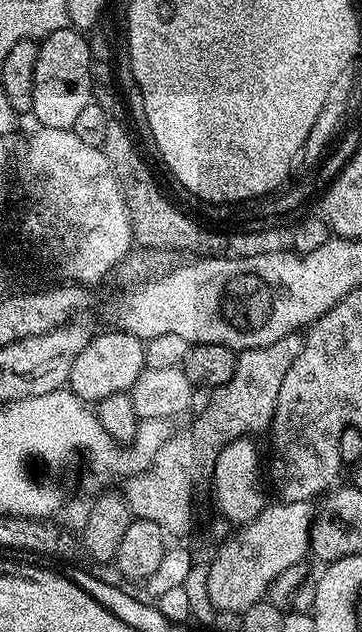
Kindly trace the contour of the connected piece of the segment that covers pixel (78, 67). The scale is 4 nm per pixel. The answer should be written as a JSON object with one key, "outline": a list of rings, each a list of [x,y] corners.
{"outline":[[[71,26],[56,29],[56,33],[38,43],[36,73],[32,81],[32,115],[39,119],[37,122],[41,126],[72,129],[76,125],[76,116],[92,101],[90,90],[95,87],[90,39],[83,32]]]}

